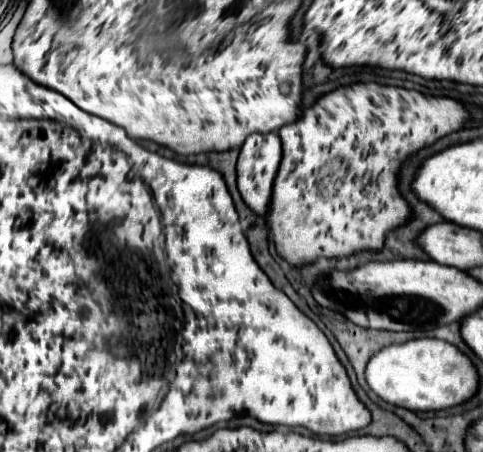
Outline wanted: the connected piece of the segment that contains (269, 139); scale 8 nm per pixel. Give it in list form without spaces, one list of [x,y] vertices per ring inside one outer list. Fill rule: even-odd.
[[[277,132],[251,134],[241,146],[239,160],[237,160],[237,186],[239,186],[239,192],[245,204],[261,216],[265,216],[271,208],[273,184],[275,184],[281,158],[283,158],[283,148],[281,148],[281,138],[277,136]]]

